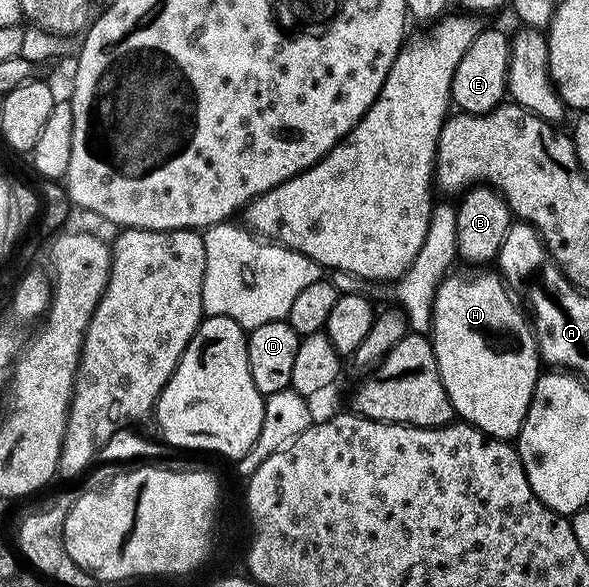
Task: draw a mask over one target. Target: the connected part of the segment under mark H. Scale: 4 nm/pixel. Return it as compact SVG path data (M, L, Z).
M496 272L480 274L477 278L448 278L441 286L439 283L435 287L430 331L438 372L442 376L442 384L446 388L446 396L452 402L453 411L488 437L505 440L514 440L520 434L526 412L532 403L536 382L542 373L536 331L525 311L516 307L511 296L503 277Z

